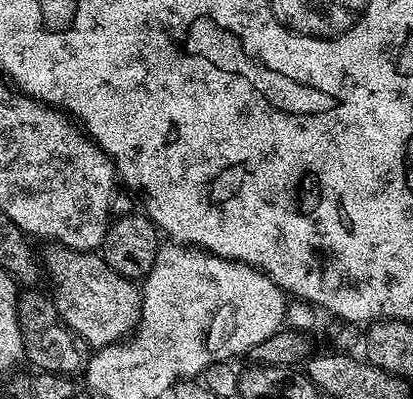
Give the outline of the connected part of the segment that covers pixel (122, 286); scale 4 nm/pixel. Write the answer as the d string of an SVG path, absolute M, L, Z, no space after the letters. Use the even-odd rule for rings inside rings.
M47 245L41 251L45 275L51 278L55 308L63 322L88 348L108 347L126 339L139 325L143 307L141 291L132 280L121 277L103 260L102 254L74 251L68 247Z

